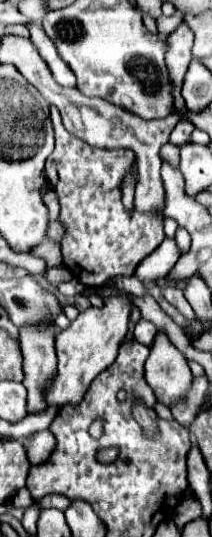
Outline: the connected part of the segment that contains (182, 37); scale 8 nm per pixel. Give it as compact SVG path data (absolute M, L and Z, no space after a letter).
M181 23L173 31L173 35L167 37L169 47L167 47L165 61L167 61L171 81L175 83L175 111L185 111L183 99L179 95L179 87L183 85L183 75L185 75L189 61L191 61L191 43L193 43L193 35L185 23Z

